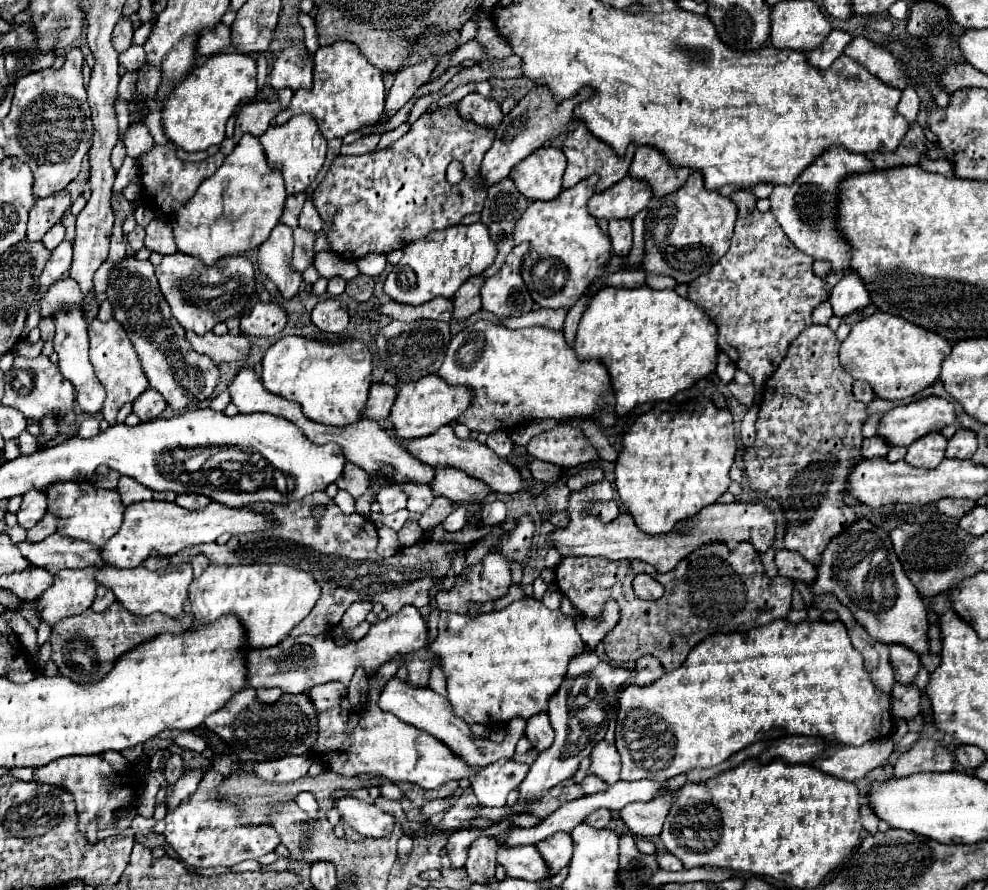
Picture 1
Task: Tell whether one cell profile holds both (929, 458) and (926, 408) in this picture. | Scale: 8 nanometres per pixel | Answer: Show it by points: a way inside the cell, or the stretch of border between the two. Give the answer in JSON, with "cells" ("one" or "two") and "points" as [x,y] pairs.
{"cells":"two","points":[[908,447],[910,446],[910,444],[913,444],[916,440],[918,440],[918,438],[926,436],[926,434],[931,434],[932,432],[941,432]]}

